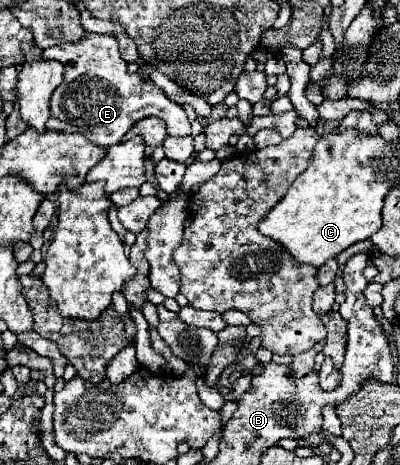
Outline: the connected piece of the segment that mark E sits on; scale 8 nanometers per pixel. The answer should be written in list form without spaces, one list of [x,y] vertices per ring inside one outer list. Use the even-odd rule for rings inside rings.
[[[87,34],[79,42],[63,42],[43,50],[43,58],[59,60],[65,68],[65,80],[51,96],[47,130],[81,132],[99,146],[113,146],[123,140],[135,122],[157,116],[165,120],[171,136],[191,136],[191,122],[183,106],[171,102],[155,84],[143,82],[141,74],[127,72],[127,62],[119,56],[119,44],[113,36]],[[75,110],[81,110],[83,118],[75,118]]]

